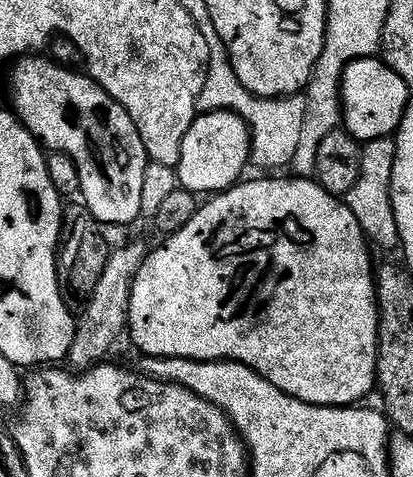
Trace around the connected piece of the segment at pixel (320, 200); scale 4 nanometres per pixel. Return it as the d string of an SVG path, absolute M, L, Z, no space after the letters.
M288 179L289 181L249 181L242 180L231 189L225 190L224 193L218 193L210 196L209 201L200 206L195 215L195 219L191 219L191 223L187 223L187 227L183 227L183 231L166 236L164 238L165 245L161 245L157 250L150 252L146 256L145 262L139 267L139 271L133 280L131 287L131 303L129 304L129 324L127 326L128 336L133 336L133 341L142 349L145 357L178 357L179 359L187 359L188 361L238 361L241 365L246 365L251 371L255 371L263 379L267 379L267 383L271 383L275 387L279 387L279 391L283 391L287 395L291 395L295 399L299 399L308 405L327 405L330 407L353 407L361 401L369 392L374 392L377 385L377 336L379 335L379 323L381 316L377 310L375 303L375 290L372 281L372 257L370 242L367 240L363 227L359 227L359 219L355 219L355 215L351 215L351 207L346 205L344 200L339 197L332 197L330 193L322 186L318 185L313 179Z

